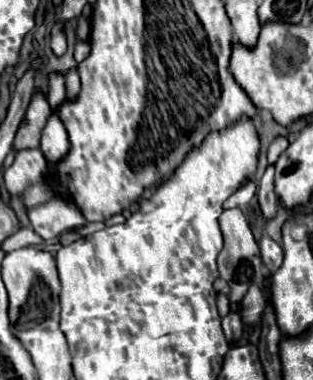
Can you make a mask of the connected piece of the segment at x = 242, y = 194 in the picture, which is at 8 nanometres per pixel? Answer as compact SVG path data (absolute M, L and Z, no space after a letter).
M246 181L246 185L242 185L226 203L224 209L232 209L232 207L244 207L256 193L256 183L254 181Z

